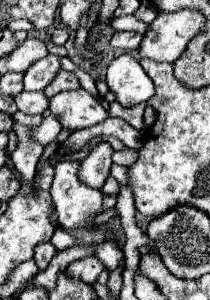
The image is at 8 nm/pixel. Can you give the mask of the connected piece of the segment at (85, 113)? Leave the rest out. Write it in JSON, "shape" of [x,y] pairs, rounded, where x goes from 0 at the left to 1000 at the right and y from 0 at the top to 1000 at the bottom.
{"shape":[[[410,297],[295,303],[238,330],[238,377],[286,403],[305,437],[371,437],[514,397],[514,363]]]}

